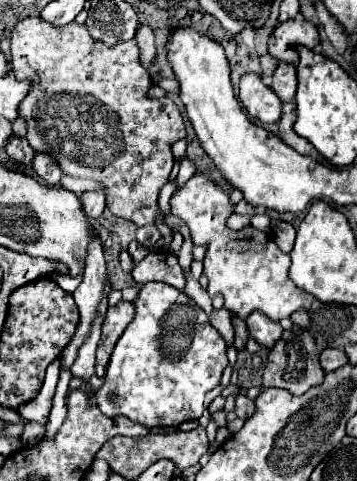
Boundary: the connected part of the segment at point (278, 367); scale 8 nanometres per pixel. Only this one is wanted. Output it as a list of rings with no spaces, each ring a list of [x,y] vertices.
[[[294,326],[294,330],[284,332],[282,340],[270,350],[268,354],[268,362],[264,366],[264,376],[262,376],[262,386],[276,386],[276,388],[286,388],[290,390],[294,396],[308,392],[312,386],[320,386],[320,382],[324,382],[324,370],[320,366],[318,360],[320,352],[316,350],[316,342],[310,336],[310,332],[300,330],[298,326]]]

